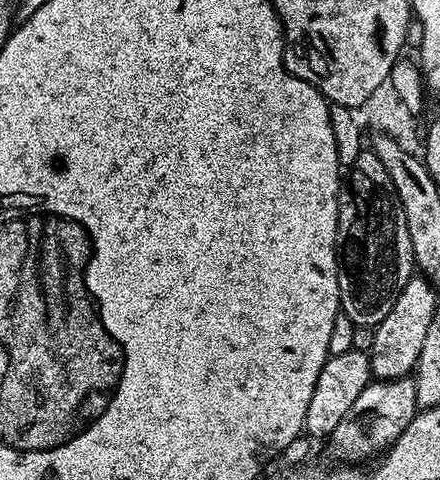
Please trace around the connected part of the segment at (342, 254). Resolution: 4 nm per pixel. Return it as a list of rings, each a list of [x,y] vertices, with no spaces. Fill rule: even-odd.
[[[371,150],[358,154],[346,172],[340,190],[338,202],[338,226],[336,227],[336,273],[338,274],[338,290],[340,291],[340,311],[350,318],[357,329],[375,330],[390,314],[394,302],[398,302],[398,294],[402,294],[402,286],[414,275],[414,261],[410,246],[410,230],[406,230],[406,214],[402,214],[402,206],[390,178],[386,174],[386,166],[378,162]]]

